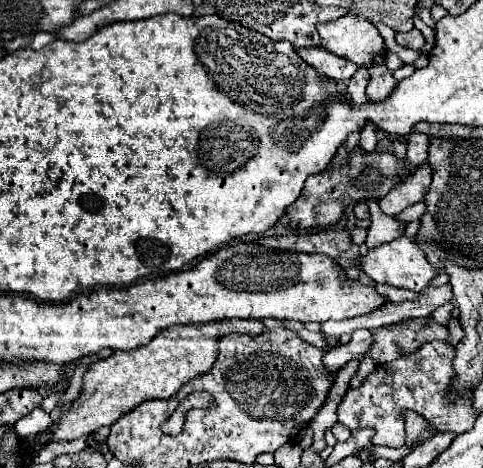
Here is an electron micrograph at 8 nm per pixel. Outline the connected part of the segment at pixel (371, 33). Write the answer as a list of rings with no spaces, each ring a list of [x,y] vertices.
[[[343,16],[333,22],[325,22],[317,26],[321,34],[321,46],[329,52],[355,62],[357,66],[365,66],[375,62],[375,56],[383,56],[387,60],[387,46],[379,30],[363,18]]]

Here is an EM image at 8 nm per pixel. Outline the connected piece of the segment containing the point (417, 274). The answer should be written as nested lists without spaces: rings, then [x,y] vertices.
[[[407,236],[395,238],[387,244],[381,244],[377,248],[367,250],[367,254],[353,260],[351,266],[365,272],[373,282],[389,284],[389,286],[395,286],[395,288],[407,288],[407,290],[415,290],[415,292],[425,290],[429,286],[429,282],[435,278],[433,266],[425,260],[425,256],[423,256],[421,248],[415,244],[415,240],[411,240]]]

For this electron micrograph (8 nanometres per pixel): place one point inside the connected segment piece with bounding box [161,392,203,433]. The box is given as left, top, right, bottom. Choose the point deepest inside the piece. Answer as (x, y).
(175, 422)

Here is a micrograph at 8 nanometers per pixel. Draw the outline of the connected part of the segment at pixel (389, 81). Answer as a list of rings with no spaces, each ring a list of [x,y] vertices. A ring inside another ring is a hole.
[[[377,58],[377,64],[373,68],[369,68],[369,74],[371,74],[371,80],[367,86],[367,98],[369,100],[387,100],[387,96],[391,96],[391,88],[395,88],[395,78],[385,68],[381,58]]]

